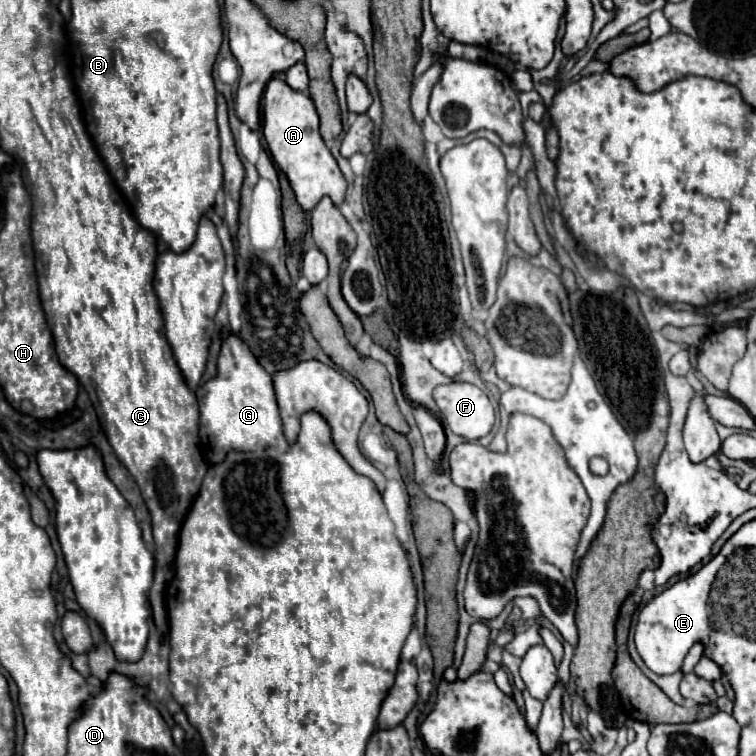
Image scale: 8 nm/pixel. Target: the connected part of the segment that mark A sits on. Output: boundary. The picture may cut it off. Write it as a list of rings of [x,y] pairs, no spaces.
[[[271,79],[263,95],[263,137],[273,161],[287,175],[303,211],[311,211],[325,195],[331,197],[333,205],[343,203],[347,181],[319,135],[319,117],[309,95],[293,91],[281,79]]]

